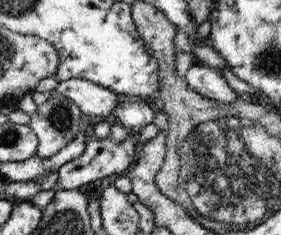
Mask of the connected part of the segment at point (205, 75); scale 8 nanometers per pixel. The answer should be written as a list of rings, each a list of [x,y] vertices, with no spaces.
[[[194,63],[187,71],[185,80],[189,83],[189,88],[199,93],[202,97],[227,103],[235,104],[239,99],[245,97],[231,89],[224,76],[214,71],[211,67],[205,67]]]

